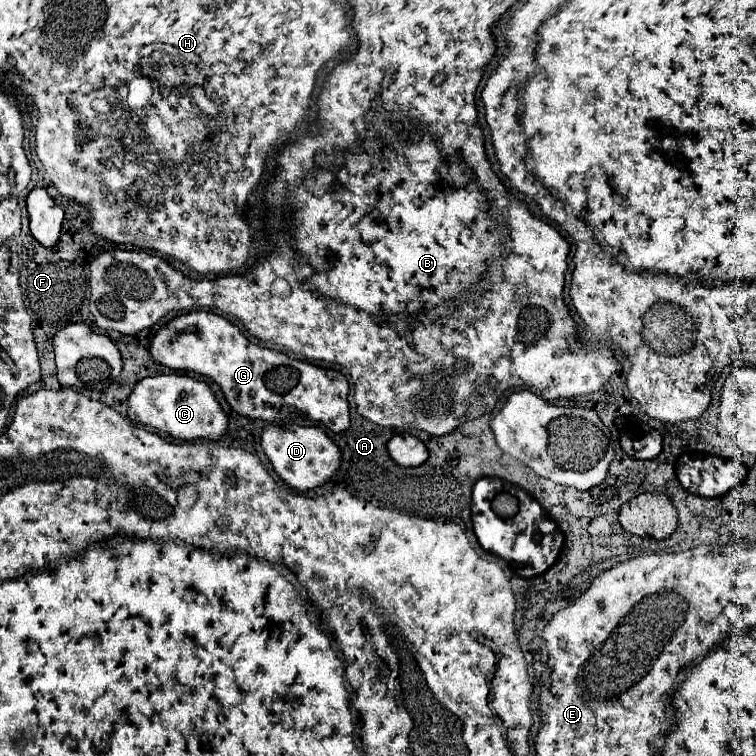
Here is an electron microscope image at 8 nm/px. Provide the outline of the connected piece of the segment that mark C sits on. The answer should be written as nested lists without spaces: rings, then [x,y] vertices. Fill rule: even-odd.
[[[178,373],[154,375],[138,381],[128,397],[128,417],[134,423],[168,431],[174,439],[182,441],[192,439],[218,441],[228,431],[228,417],[224,415],[208,383]]]

